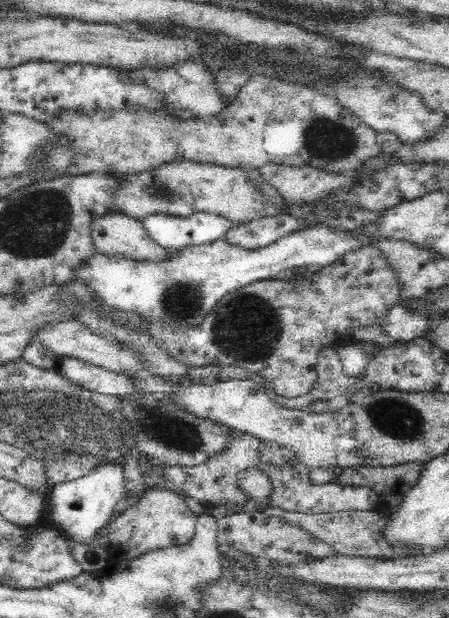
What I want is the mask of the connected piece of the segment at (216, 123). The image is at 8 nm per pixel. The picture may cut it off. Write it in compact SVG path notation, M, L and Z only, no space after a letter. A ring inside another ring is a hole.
M251 75L247 84L241 87L237 96L217 117L207 119L171 119L167 115L149 113L145 109L123 109L118 111L97 111L96 113L73 113L61 111L49 124L49 129L57 135L65 135L74 148L74 163L64 172L77 176L89 173L103 173L109 176L124 176L142 173L175 161L209 163L236 169L257 169L264 164L311 166L329 173L337 173L354 178L359 168L369 159L383 154L376 143L377 132L348 108L330 95L323 95L313 87L293 84L264 75Z

